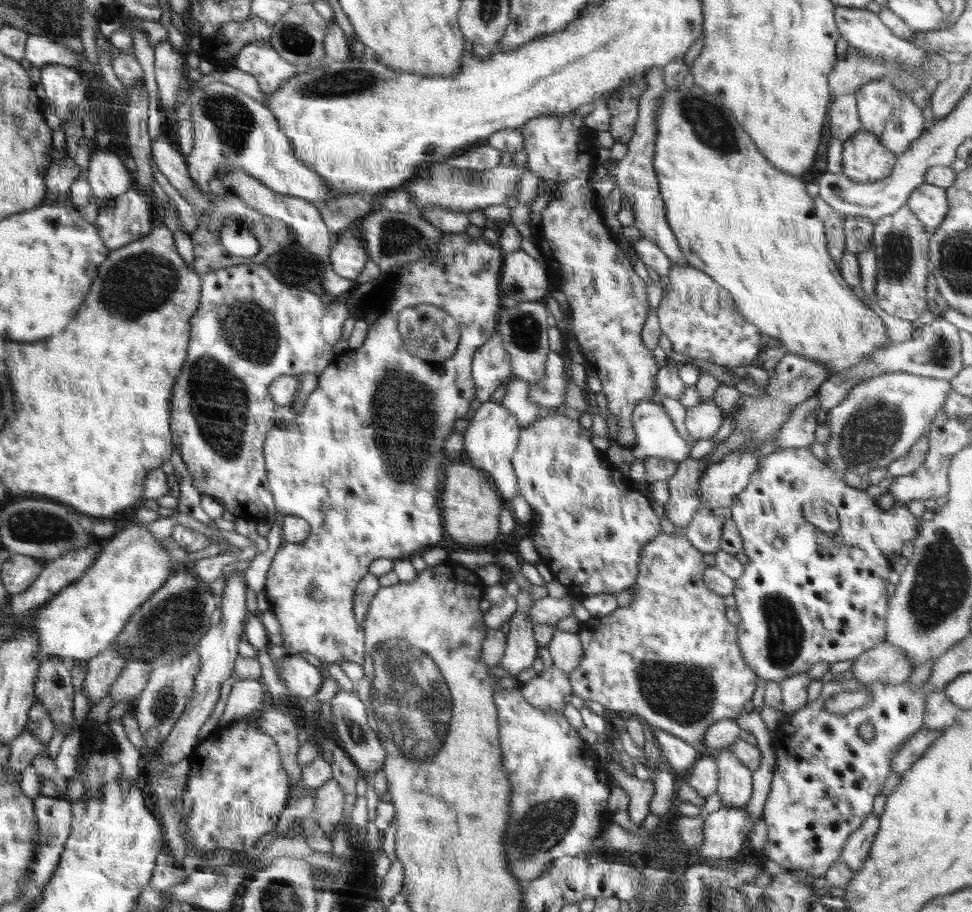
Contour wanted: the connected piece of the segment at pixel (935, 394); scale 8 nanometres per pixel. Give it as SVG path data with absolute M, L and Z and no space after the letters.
M902 371L878 375L853 386L846 398L827 412L825 424L830 430L830 441L824 446L828 455L824 466L836 472L841 479L848 469L852 469L857 475L863 475L876 468L888 467L894 460L906 456L912 446L920 440L922 434L929 430L934 417L945 405L950 391L949 380L918 376Z

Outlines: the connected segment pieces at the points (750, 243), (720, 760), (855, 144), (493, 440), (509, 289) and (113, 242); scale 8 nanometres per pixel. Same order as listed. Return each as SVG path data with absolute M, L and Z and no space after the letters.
M682 85L678 90L668 90L661 98L660 106L655 118L656 144L653 167L659 182L659 191L665 204L665 218L675 234L680 250L688 265L702 270L712 277L720 286L723 286L735 300L738 312L754 326L757 326L762 335L767 338L776 338L786 349L786 353L803 354L814 362L829 368L829 376L846 370L860 361L869 361L869 354L890 341L886 336L886 327L882 319L869 308L860 290L850 286L836 267L834 259L828 254L826 246L827 236L824 224L818 219L815 202L806 192L807 180L796 177L772 168L764 155L756 148L752 139L736 122L734 115L718 100L700 86L687 88Z
M722 749L715 758L718 794L724 807L744 807L752 796L752 773L730 749Z
M856 131L843 141L842 173L854 182L878 182L890 176L897 155L888 150L874 133Z
M491 401L475 406L470 425L462 433L464 454L470 460L470 465L482 470L491 480L499 496L510 502L518 494L517 478L511 461L518 446L519 435L520 426L517 424L517 416L504 405Z
M521 248L505 254L501 277L499 278L499 289L505 300L514 300L518 302L532 302L544 300L547 291L552 289L550 278L546 273L547 265L528 255Z
M130 187L99 209L93 225L111 252L152 233L150 220L148 198Z

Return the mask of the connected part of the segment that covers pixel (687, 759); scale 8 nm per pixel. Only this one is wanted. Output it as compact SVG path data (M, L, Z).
M653 729L653 731L660 754L673 772L684 772L688 768L693 768L700 753L691 744L665 730Z

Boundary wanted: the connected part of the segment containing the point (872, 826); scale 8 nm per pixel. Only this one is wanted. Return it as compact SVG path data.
M870 813L845 842L840 859L846 861L854 873L864 864L878 829L879 818Z

